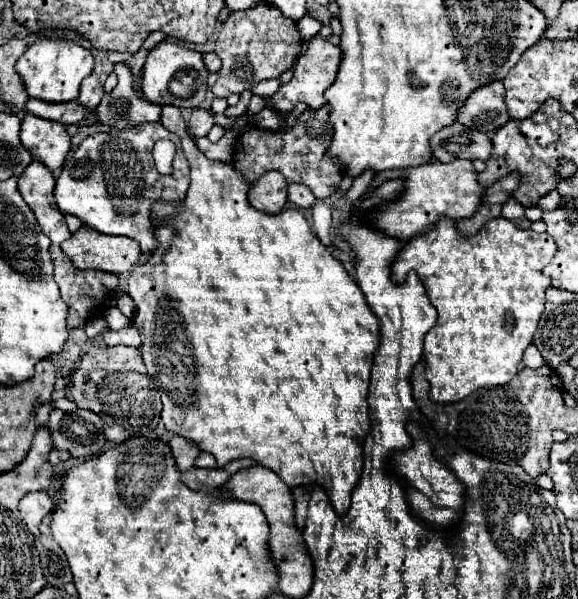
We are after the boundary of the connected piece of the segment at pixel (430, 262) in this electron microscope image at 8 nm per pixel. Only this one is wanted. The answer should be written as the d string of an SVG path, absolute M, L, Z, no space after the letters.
M499 216L491 222L487 222L477 234L473 236L463 236L459 230L457 230L457 222L439 222L439 226L435 226L435 230L431 230L431 234L423 234L423 238L415 238L415 242L407 242L407 246L401 248L399 252L399 258L395 260L395 266L393 266L393 280L395 282L403 282L403 278L407 276L409 270L415 270L419 274L419 278L423 280L423 284L427 286L427 294L429 294L429 300L431 304L435 304L437 312L439 312L439 318L437 318L437 324L429 330L429 336L425 336L425 378L429 380L431 384L431 400L433 402L457 402L461 398L465 398L467 394L475 392L477 388L487 388L487 386L503 386L507 384L517 372L519 372L519 362L521 362L521 356L525 352L525 348L533 342L533 334L535 334L535 326L539 322L539 316L543 314L543 304L545 304L545 290L551 286L551 278L543 276L543 268L551 262L551 258L555 256L555 240L543 232L543 234L537 234L533 230L521 230L517 228L511 220Z

